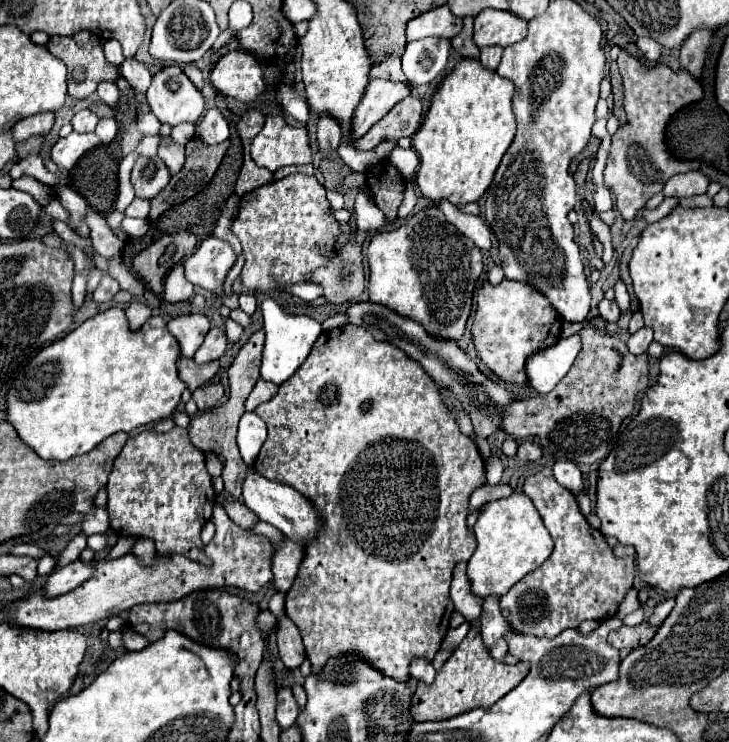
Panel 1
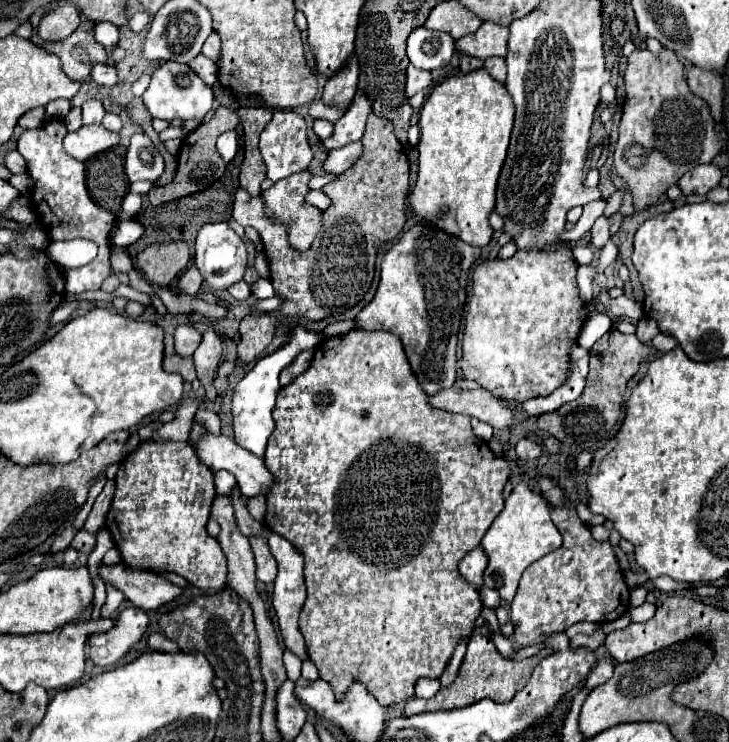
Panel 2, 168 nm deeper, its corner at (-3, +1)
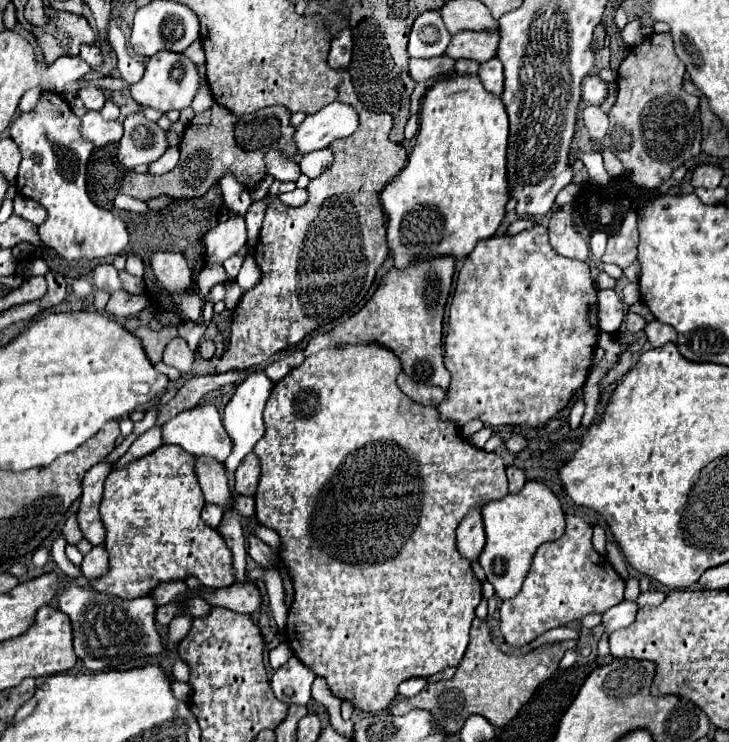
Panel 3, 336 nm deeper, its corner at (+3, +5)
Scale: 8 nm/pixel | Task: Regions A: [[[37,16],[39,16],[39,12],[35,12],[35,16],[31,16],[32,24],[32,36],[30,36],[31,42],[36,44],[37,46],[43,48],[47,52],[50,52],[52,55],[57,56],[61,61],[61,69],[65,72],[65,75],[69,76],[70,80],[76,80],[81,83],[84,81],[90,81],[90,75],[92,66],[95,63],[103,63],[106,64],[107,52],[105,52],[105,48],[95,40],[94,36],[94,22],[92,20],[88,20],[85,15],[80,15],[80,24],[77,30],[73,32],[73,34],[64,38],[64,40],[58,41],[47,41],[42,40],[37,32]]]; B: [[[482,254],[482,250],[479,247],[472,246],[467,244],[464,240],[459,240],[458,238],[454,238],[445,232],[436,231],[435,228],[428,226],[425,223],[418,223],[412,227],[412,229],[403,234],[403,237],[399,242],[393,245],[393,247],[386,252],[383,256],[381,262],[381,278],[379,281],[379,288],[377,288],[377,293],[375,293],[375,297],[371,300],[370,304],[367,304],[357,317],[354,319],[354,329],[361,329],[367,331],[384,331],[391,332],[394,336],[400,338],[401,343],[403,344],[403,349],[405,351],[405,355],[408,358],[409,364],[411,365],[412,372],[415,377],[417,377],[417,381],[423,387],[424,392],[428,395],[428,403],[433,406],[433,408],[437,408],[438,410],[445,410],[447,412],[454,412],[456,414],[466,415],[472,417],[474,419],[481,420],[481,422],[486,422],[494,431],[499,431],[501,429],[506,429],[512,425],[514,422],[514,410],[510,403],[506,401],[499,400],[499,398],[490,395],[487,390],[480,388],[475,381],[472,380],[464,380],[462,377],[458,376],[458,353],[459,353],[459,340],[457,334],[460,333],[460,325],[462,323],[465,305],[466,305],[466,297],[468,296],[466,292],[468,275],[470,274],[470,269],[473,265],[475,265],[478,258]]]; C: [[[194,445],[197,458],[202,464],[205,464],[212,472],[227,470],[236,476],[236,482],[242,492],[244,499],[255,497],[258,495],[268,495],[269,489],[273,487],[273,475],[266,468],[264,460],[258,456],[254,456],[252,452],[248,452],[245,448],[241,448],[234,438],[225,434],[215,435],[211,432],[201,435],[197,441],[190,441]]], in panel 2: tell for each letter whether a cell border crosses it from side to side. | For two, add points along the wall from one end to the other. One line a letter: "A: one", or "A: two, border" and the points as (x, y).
A: one
B: two, border (458, 376), (450, 386), (441, 388), (433, 395), (428, 396)
C: one

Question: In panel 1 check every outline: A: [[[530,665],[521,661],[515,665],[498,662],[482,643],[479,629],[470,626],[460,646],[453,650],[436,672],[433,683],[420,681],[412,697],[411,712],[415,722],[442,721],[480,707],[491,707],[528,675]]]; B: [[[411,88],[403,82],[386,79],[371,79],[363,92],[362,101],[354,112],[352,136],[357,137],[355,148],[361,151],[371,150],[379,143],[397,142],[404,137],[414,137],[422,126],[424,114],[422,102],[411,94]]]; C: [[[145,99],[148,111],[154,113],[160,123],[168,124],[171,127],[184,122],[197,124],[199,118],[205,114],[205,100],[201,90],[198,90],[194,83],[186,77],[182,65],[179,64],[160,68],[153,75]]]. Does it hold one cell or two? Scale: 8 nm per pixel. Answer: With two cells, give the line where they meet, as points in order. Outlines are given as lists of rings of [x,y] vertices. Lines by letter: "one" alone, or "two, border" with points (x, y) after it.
A: one
B: two, border (411, 94), (396, 102), (362, 136), (357, 138)
C: one

